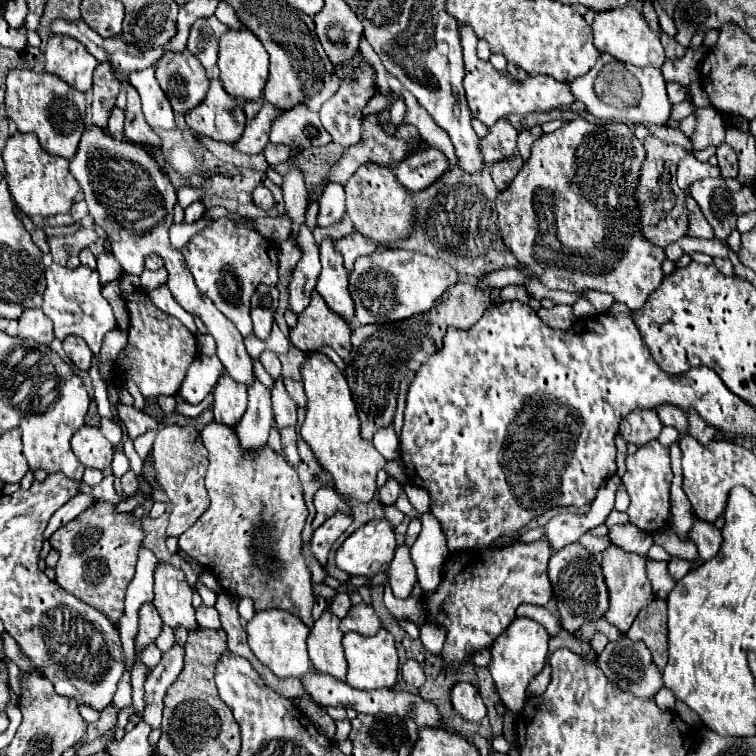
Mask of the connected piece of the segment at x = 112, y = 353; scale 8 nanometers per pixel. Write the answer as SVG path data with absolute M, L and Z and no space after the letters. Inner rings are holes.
M114 329L109 331L103 339L99 359L101 359L103 363L111 363L111 365L113 365L119 352L126 346L127 342L127 330L121 331L119 329Z

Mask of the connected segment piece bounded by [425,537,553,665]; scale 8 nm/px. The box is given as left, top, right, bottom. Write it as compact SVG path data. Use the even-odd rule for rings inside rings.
M545 537L533 543L511 543L509 547L483 547L483 549L471 549L471 551L459 551L451 553L449 561L443 569L443 581L431 597L425 599L425 611L427 619L445 625L447 629L447 641L443 647L443 657L451 665L461 665L465 659L471 659L471 653L479 649L489 649L489 645L509 627L509 623L515 619L515 609L521 603L533 603L533 605L547 605L551 599L551 581L547 577L547 563L553 549Z

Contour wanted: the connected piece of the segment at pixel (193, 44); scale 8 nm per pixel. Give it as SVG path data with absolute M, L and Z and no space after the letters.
M215 15L197 19L191 27L187 49L201 61L205 69L211 69L217 61L217 41L223 33L227 33L229 27L225 27Z

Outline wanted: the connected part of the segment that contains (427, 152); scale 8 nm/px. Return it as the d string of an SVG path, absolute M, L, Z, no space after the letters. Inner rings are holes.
M421 149L413 157L403 159L397 165L397 179L411 191L423 191L433 185L445 171L449 171L449 159L441 149Z

